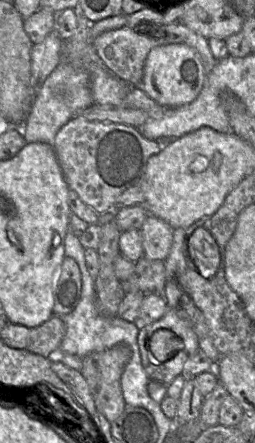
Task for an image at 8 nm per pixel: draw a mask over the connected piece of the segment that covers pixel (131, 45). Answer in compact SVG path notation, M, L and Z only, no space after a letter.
M140 23L135 28L125 26L100 34L93 40L92 47L94 54L117 78L128 83L130 86L141 86L144 64L150 50L156 46L176 43L184 43L197 52L202 61L206 76L216 65L217 60L211 53L208 39L184 24Z

